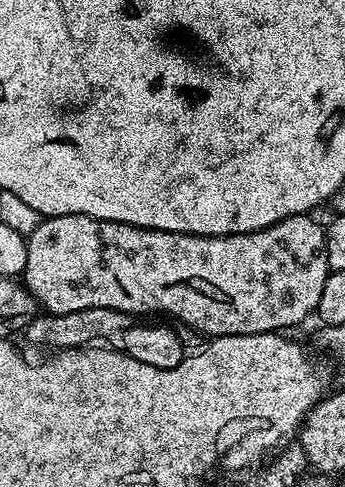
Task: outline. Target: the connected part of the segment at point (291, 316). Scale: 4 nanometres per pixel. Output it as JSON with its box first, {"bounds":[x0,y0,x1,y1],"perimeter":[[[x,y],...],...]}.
{"bounds":[23,214,329,338],"perimeter":[[[67,214],[66,216],[50,216],[42,219],[36,230],[27,238],[27,266],[23,273],[25,289],[34,296],[38,305],[49,314],[71,314],[75,310],[91,310],[92,308],[106,308],[107,310],[123,310],[134,314],[145,312],[166,312],[174,321],[180,322],[186,328],[192,328],[198,334],[216,338],[219,336],[242,336],[243,334],[259,334],[260,332],[281,332],[293,328],[304,322],[308,316],[312,317],[319,306],[319,297],[323,295],[323,286],[329,277],[329,263],[327,262],[327,242],[325,241],[325,224],[312,220],[312,215],[288,216],[263,230],[255,230],[247,234],[234,236],[192,236],[178,232],[164,232],[140,228],[130,224],[120,224],[110,220],[96,220],[90,216]]]}

